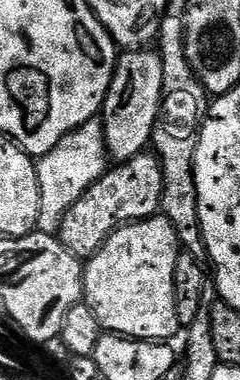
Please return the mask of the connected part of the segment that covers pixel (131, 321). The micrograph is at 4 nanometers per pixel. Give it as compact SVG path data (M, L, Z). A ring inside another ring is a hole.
M154 217L144 219L138 223L126 223L124 227L119 227L111 233L111 237L103 244L100 249L84 264L85 268L85 293L83 301L91 309L91 313L95 313L95 317L99 317L99 325L102 332L111 335L125 335L129 339L147 339L150 343L159 343L162 341L172 340L172 335L179 331L177 321L177 310L175 309L175 265L177 264L177 256L179 254L179 244L177 242L177 231L164 217Z

